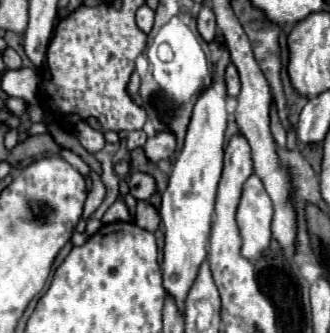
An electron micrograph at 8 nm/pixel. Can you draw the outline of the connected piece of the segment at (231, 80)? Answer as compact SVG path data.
M229 63L225 69L225 87L227 87L227 93L231 97L237 97L241 85L239 85L239 75L237 75L237 69L233 63Z

